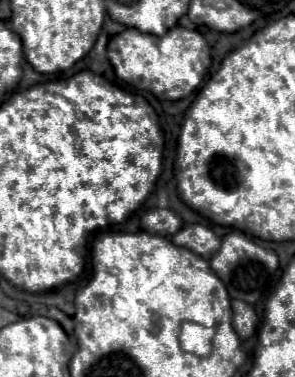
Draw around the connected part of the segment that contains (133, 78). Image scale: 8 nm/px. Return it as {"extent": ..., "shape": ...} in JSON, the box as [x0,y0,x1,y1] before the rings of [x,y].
{"extent":[107,25,211,101],"shape":[[[179,25],[169,29],[169,33],[163,37],[145,35],[137,29],[125,29],[123,33],[111,37],[107,51],[119,79],[137,89],[151,91],[155,97],[167,101],[183,99],[197,89],[211,65],[210,47],[205,37],[199,31]]]}

